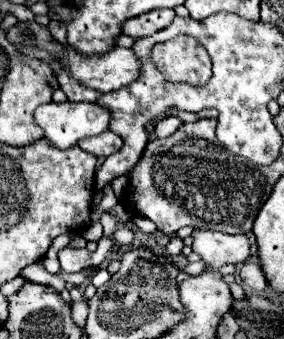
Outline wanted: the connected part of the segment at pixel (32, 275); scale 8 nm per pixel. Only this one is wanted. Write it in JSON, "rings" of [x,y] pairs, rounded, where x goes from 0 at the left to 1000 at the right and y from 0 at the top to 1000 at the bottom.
{"rings":[[[120,773],[120,779],[92,785],[63,814],[70,814],[70,820],[85,820],[92,832],[127,832],[127,838],[183,844],[183,850],[190,850],[190,855],[204,855],[204,861],[218,861],[218,855],[225,855],[225,844],[232,844],[204,814],[176,808],[169,796],[155,796],[134,773]]]}

